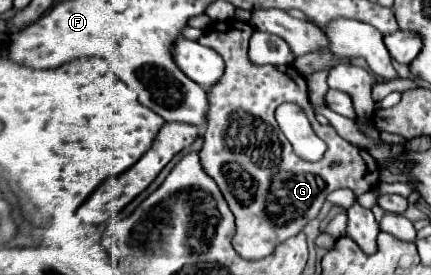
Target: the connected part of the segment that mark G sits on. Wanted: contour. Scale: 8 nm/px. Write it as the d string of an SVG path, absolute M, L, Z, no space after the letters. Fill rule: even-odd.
M232 19L212 23L206 35L198 39L200 45L220 53L226 63L220 83L210 89L210 115L200 163L204 173L220 187L236 217L236 235L232 239L236 253L244 259L262 259L270 255L276 245L298 235L304 225L318 215L328 193L348 187L358 197L378 183L380 169L366 151L338 137L332 125L320 125L316 121L302 73L290 65L254 67L246 61L252 33L254 29L248 23ZM286 101L298 103L306 111L314 133L326 141L328 149L320 161L310 163L300 159L278 129L274 111Z

